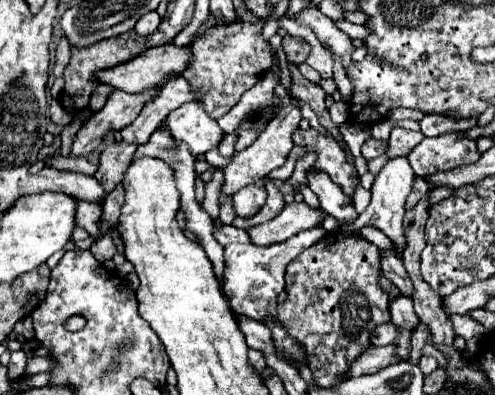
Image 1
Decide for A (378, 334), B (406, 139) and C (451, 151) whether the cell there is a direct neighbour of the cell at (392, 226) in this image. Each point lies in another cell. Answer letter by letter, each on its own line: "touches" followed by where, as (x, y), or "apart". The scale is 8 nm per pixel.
A: apart
B: touches (398, 156)
C: touches (410, 166)

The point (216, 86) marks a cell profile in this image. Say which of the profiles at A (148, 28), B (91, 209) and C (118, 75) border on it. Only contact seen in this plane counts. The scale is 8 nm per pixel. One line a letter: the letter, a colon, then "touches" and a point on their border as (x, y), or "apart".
A: apart
B: apart
C: touches (190, 62)

